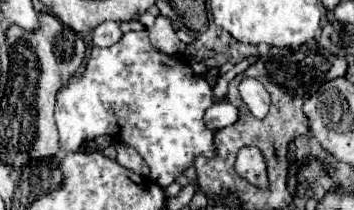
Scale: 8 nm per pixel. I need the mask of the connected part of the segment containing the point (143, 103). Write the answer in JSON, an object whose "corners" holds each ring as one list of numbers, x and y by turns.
{"corners":[[145,29,139,33,125,33,121,41,111,47,93,47,83,79,73,79,63,95,59,93,55,119,63,151,79,151,85,139,113,135,117,141,137,149,151,169,149,177,157,185,167,187,189,165,193,165,197,155,213,157,213,131,207,131,203,125,203,113,211,105,213,91,209,83,201,75,195,75,185,61,179,61,179,57,169,57,155,51,149,43,149,31]]}

